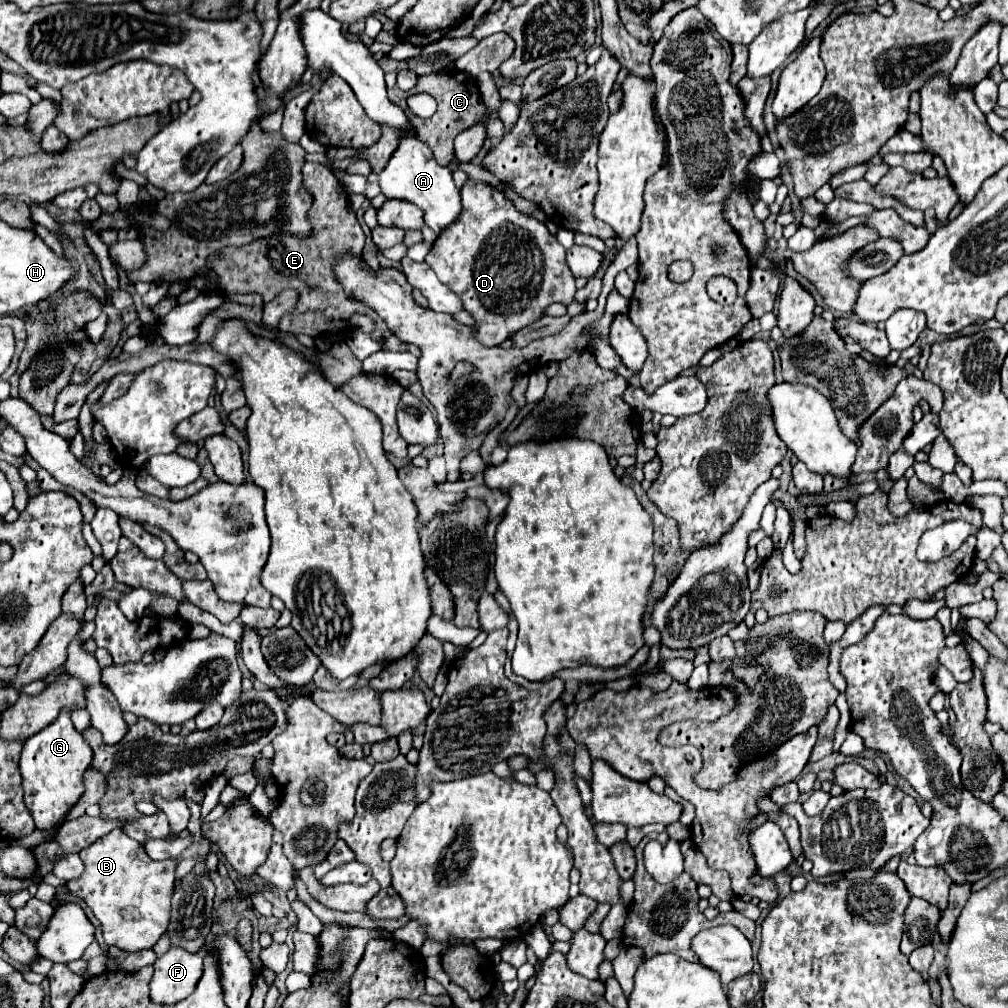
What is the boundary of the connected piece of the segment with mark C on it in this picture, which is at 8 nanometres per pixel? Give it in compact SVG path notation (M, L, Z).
M440 70L440 72L434 72L434 74L432 74L432 82L428 82L420 92L432 94L432 98L438 102L436 114L434 114L432 118L428 118L428 120L422 120L422 118L414 116L414 114L408 110L406 100L408 100L408 96L418 94L416 88L414 88L412 92L402 92L402 90L398 90L398 88L390 88L390 90L388 90L388 96L390 96L390 100L394 100L394 104L398 104L398 106L406 112L406 116L408 116L408 120L410 120L410 126L414 128L416 136L418 136L422 142L426 142L426 146L430 146L430 150L432 150L432 154L434 154L434 160L436 160L438 164L442 164L442 166L448 166L448 164L454 160L454 138L456 138L462 130L468 130L470 126L474 126L474 124L478 124L478 122L484 122L484 124L486 124L486 134L488 134L488 138L498 138L498 140L500 140L500 138L504 136L504 132L506 132L502 120L498 118L498 114L496 114L496 112L488 112L486 104L482 104L482 94L480 94L480 90L478 90L478 80L472 78L472 76L466 76L464 72L458 72L458 70L452 70L452 72L442 72L442 70Z

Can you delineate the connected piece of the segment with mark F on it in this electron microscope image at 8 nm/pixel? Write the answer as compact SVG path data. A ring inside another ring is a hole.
M170 948L154 962L150 998L156 1004L178 1004L188 998L202 976L202 956L182 948Z

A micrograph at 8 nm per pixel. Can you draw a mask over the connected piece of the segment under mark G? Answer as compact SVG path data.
M60 712L58 720L38 734L30 736L24 744L20 758L24 802L34 816L36 828L46 832L46 840L52 840L58 826L66 820L70 808L82 798L84 792L84 772L92 762L92 748L86 744L84 736L72 726L70 714Z

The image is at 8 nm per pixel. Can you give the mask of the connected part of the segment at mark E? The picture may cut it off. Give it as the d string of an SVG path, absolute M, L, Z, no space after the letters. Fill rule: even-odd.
M306 162L302 166L302 178L306 192L312 196L312 208L308 210L310 220L310 236L294 236L294 234L278 234L266 240L254 240L246 246L238 248L222 248L210 256L214 262L214 272L218 276L218 286L226 294L246 294L246 292L260 292L264 302L270 302L278 296L278 292L286 288L308 288L302 294L302 306L296 304L294 312L286 312L282 316L278 328L290 334L308 334L318 336L322 332L348 332L348 318L356 312L370 316L374 322L384 322L372 308L366 308L360 300L346 296L344 288L338 286L334 276L334 264L340 256L350 252L352 256L362 258L364 248L364 232L356 220L354 210L350 208L348 194L334 176L334 172L322 164Z

